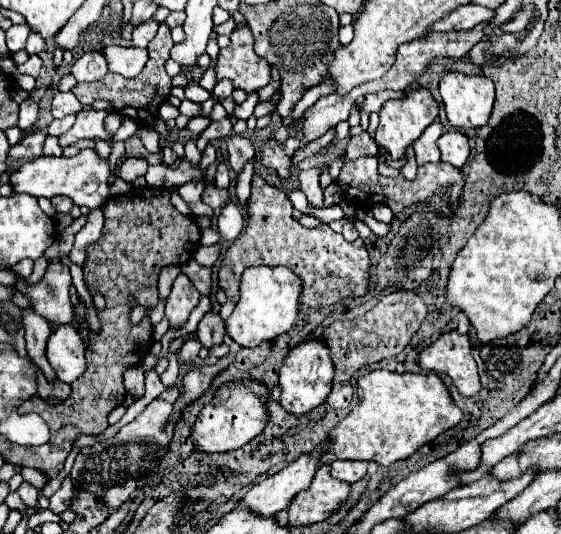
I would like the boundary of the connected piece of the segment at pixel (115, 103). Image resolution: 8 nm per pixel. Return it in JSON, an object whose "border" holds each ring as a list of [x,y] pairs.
{"border":[[[160,24],[158,28],[158,34],[154,36],[154,40],[150,42],[150,58],[144,66],[144,70],[134,78],[134,80],[120,80],[118,74],[106,74],[104,78],[96,80],[96,82],[88,82],[88,84],[76,84],[72,88],[74,96],[82,102],[82,104],[88,104],[90,98],[92,100],[100,100],[100,98],[106,98],[112,108],[126,116],[126,118],[132,118],[132,120],[138,120],[138,124],[142,124],[144,128],[152,128],[158,132],[160,136],[160,148],[166,148],[168,146],[168,138],[170,138],[170,132],[166,128],[166,122],[160,118],[158,114],[158,108],[160,104],[170,96],[170,88],[172,88],[172,78],[166,74],[164,70],[164,64],[166,60],[170,58],[170,50],[172,50],[174,42],[170,38],[170,28],[166,24]]]}

